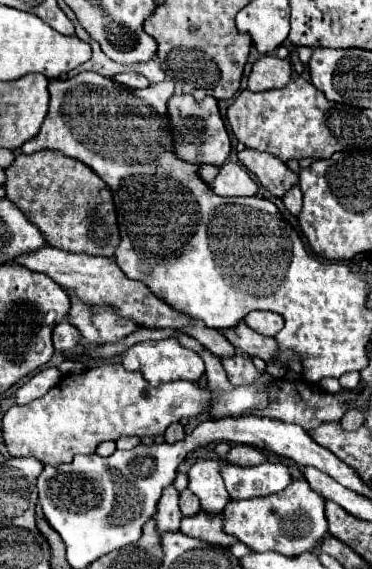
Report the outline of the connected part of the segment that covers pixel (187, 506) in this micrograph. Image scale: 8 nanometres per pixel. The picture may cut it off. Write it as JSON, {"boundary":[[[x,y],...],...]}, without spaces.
{"boundary":[[[189,489],[181,491],[179,505],[181,505],[181,513],[183,513],[183,515],[187,515],[187,517],[189,517],[189,515],[195,515],[195,513],[199,513],[199,509],[201,509],[197,495],[193,495],[193,491],[189,491]]]}

